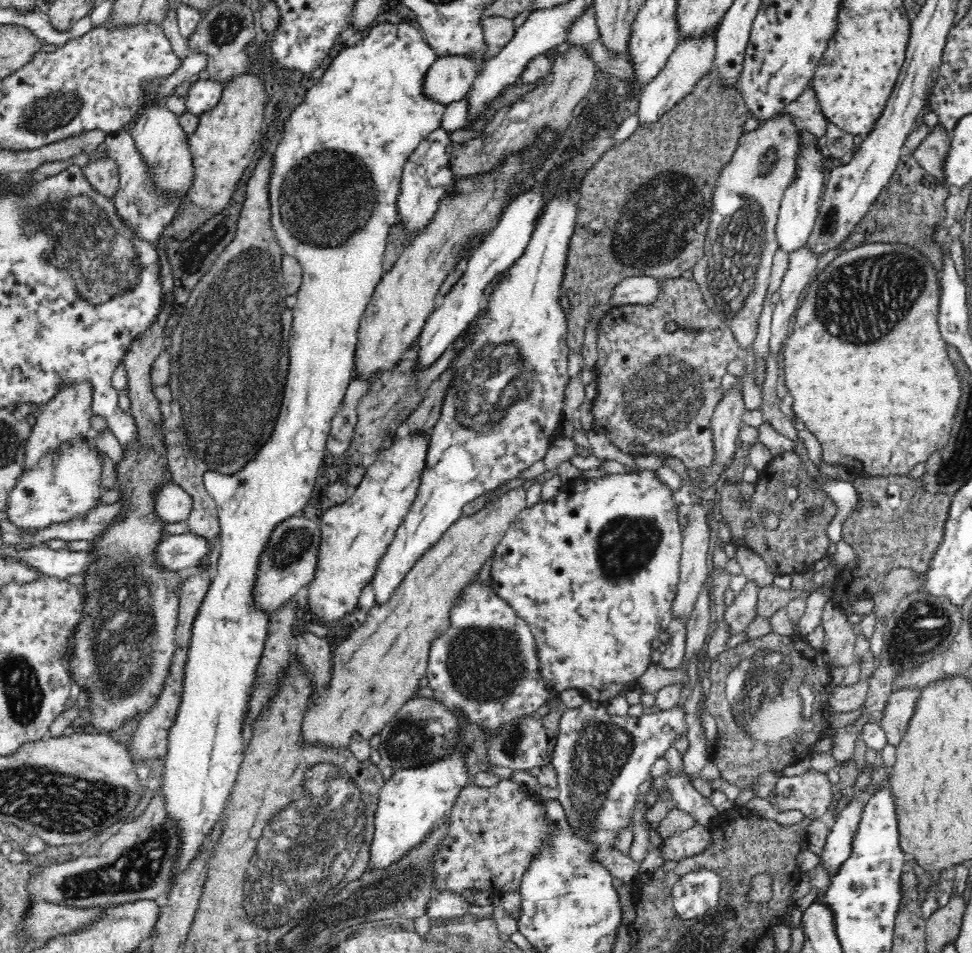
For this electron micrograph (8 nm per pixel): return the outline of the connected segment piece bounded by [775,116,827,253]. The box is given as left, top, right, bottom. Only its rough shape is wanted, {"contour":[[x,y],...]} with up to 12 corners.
{"contour":[[798,129],[794,180],[779,206],[776,236],[786,253],[810,234],[825,191],[817,137]]}

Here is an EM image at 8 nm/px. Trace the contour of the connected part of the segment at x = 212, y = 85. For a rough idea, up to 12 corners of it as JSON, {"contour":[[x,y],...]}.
{"contour":[[208,79],[193,83],[186,108],[201,115],[218,105],[224,84]]}

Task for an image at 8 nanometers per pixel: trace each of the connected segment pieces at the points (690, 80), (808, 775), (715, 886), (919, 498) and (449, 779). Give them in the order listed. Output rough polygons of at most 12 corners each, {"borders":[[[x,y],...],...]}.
{"borders":[[[716,28],[684,36],[642,89],[650,126],[715,66]],[[828,774],[782,776],[767,800],[812,821],[834,806]],[[706,868],[672,885],[682,918],[719,902],[721,880]],[[922,476],[858,477],[842,539],[856,564],[832,602],[852,606],[897,568],[925,572],[951,499]],[[456,751],[393,771],[366,870],[425,841],[473,780]]]}

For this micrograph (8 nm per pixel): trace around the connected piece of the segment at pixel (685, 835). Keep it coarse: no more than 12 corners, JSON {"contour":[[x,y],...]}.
{"contour":[[696,823],[663,840],[665,860],[700,855],[712,838]]}

